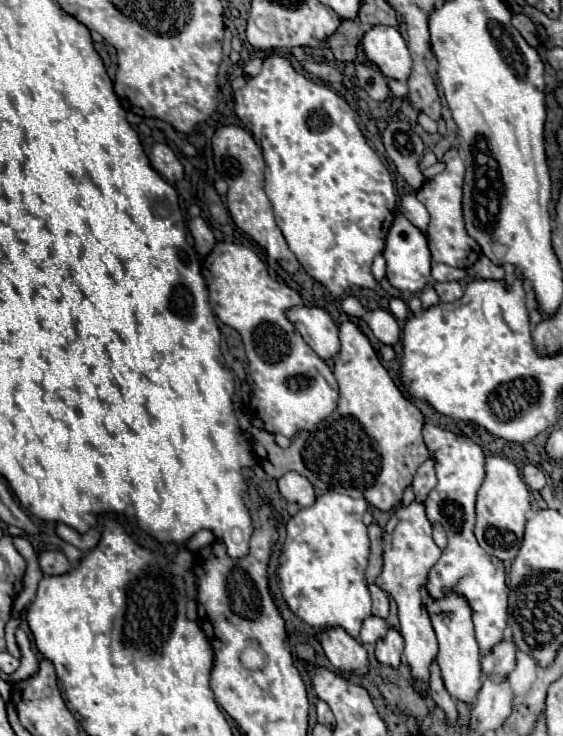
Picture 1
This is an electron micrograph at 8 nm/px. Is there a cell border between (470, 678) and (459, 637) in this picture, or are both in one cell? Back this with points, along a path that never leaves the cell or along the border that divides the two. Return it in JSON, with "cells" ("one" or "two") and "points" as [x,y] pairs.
{"cells":"one","points":[[465,658]]}

